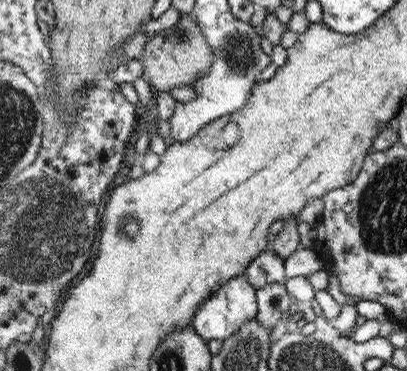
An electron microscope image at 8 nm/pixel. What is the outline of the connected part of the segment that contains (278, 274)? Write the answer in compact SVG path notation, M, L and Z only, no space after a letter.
M264 249L263 253L251 262L244 275L247 282L255 288L283 282L286 279L285 260L280 259L273 251Z

